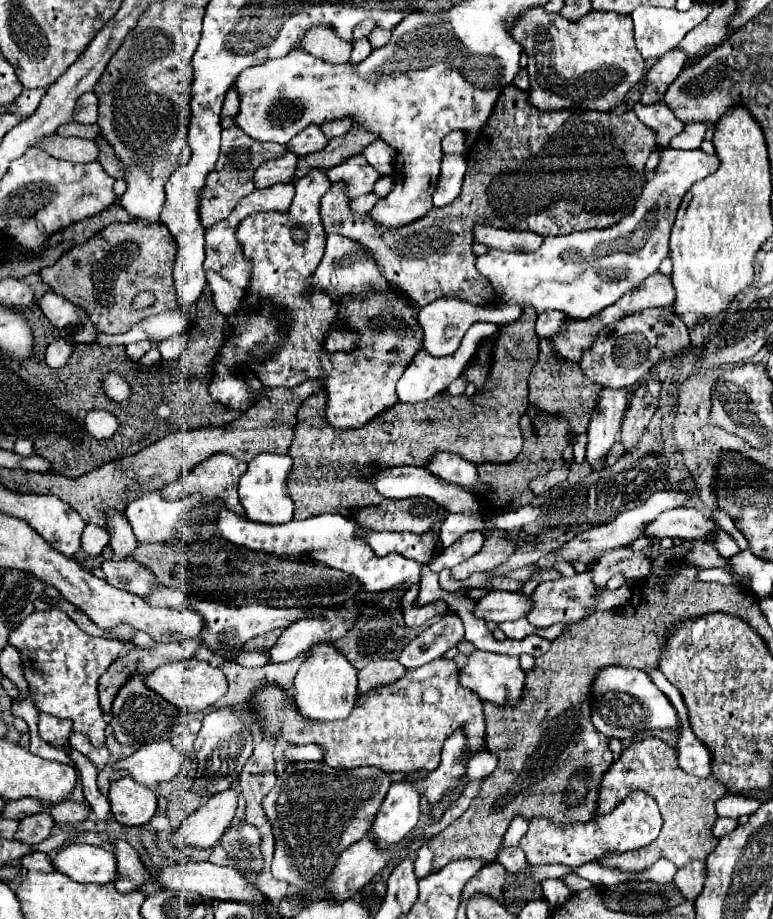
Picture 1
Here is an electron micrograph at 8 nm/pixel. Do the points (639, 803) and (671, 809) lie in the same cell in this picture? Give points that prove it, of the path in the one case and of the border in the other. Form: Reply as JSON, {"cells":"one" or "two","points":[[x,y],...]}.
{"cells":"two","points":[[612,808],[615,808],[616,804],[624,801],[624,798],[627,798],[630,792],[647,792],[658,803],[663,818],[659,835]]}

